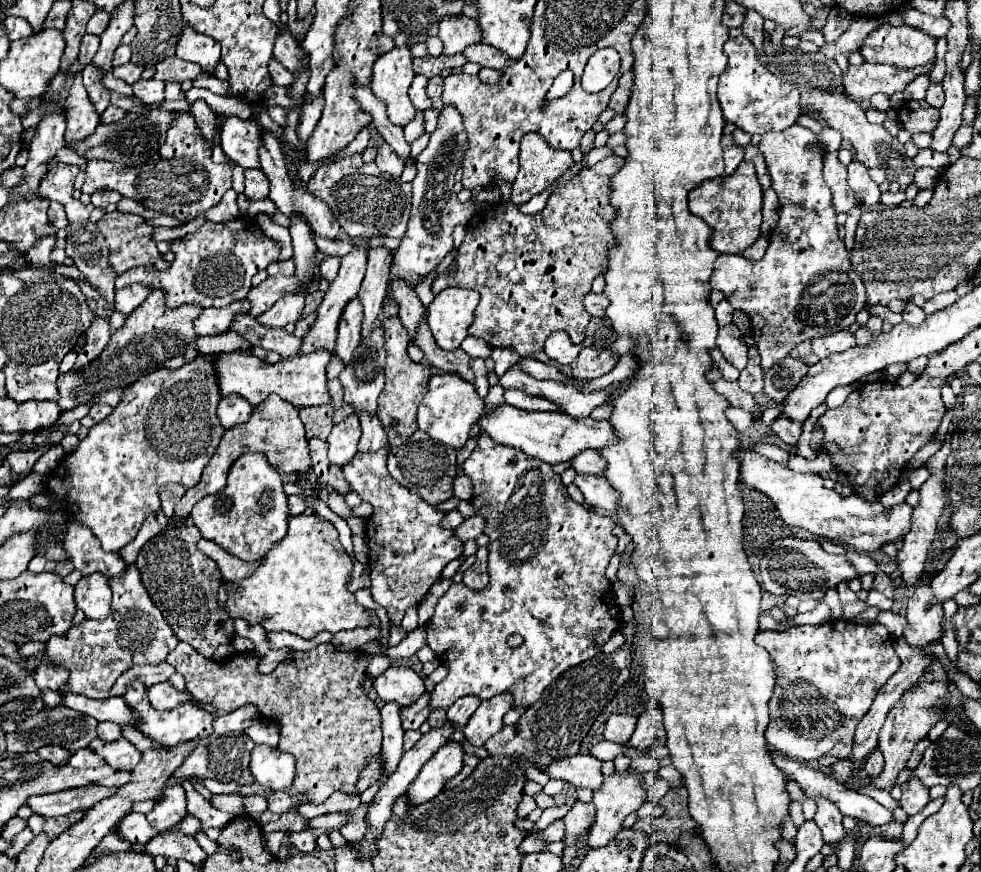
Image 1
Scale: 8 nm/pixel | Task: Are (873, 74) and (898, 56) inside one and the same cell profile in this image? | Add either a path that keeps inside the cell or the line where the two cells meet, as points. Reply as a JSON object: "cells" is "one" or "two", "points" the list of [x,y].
{"cells":"two","points":[[866,62],[873,64],[888,64],[899,68],[921,67],[926,63],[934,62]]}

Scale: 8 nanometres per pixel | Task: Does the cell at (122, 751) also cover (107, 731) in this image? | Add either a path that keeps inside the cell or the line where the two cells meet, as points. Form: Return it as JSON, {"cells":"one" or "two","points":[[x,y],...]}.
{"cells":"two","points":[[97,736],[100,739],[103,739],[107,742],[115,741],[116,739],[122,738]]}

